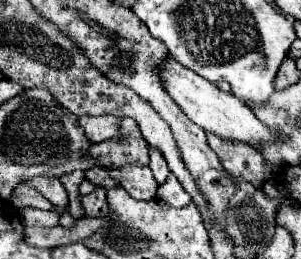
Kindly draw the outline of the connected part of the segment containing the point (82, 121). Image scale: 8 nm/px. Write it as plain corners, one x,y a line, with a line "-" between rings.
79,117
79,125
91,143
117,137
117,121
119,117

